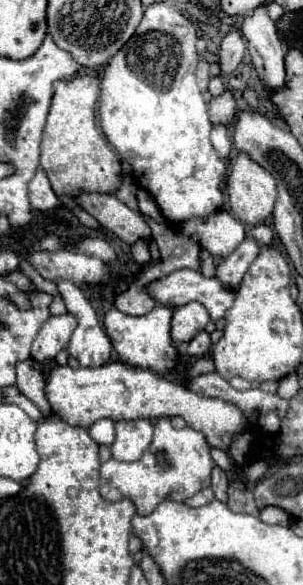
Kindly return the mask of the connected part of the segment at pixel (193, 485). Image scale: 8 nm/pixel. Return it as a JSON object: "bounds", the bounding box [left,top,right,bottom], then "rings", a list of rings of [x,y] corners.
{"bounds":[99,417,215,515],"rings":[[[167,417],[157,419],[155,423],[155,433],[153,441],[149,445],[149,451],[135,461],[135,463],[121,463],[115,459],[109,459],[107,463],[101,465],[101,483],[99,483],[99,493],[107,501],[117,501],[117,499],[133,499],[137,513],[149,515],[157,503],[165,497],[185,501],[193,497],[197,491],[205,489],[211,485],[211,469],[215,467],[209,445],[203,437],[201,431],[195,431],[191,427],[185,429],[175,429]]]}

